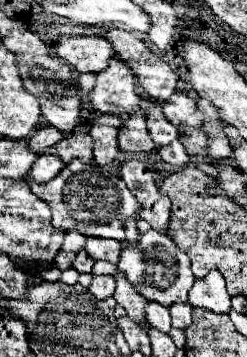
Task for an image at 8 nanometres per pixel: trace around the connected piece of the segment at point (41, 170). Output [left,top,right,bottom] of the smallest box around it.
[31,155,65,181]

